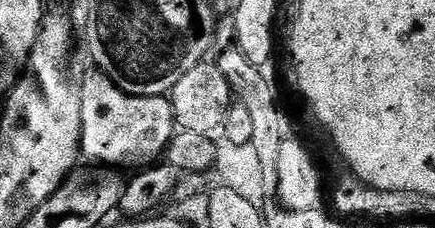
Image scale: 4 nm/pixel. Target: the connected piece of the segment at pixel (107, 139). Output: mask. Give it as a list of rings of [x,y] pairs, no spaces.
[[[94,69],[86,79],[82,78],[80,85],[83,105],[81,149],[86,156],[89,154],[93,161],[113,169],[141,169],[156,164],[168,152],[169,143],[178,130],[173,104],[168,98],[129,95],[115,86],[113,80],[100,69]]]

